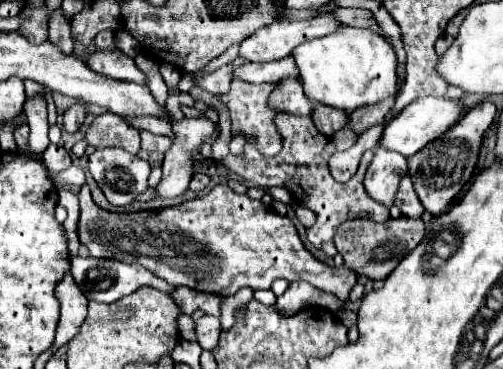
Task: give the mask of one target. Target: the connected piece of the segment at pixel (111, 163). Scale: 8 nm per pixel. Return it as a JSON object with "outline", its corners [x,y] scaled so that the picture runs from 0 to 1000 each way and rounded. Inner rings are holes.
{"outline":[[[211,398],[211,404],[191,404],[175,425],[175,458],[211,528],[211,539],[223,556],[254,556],[274,539],[294,512],[294,480],[298,480],[298,442],[278,431],[274,420],[262,420],[239,398]]]}

